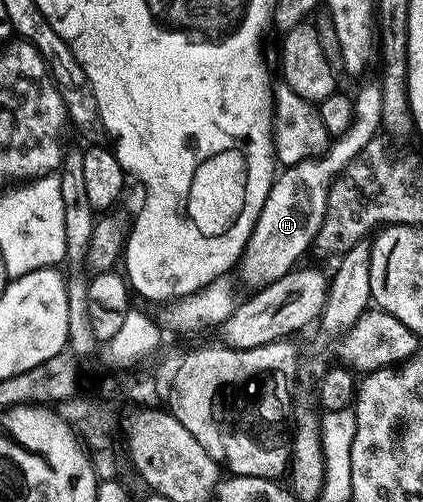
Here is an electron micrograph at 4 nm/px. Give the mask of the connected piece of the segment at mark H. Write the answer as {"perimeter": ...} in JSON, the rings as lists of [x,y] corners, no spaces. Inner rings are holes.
{"perimeter":[[[377,81],[366,82],[359,88],[358,94],[353,95],[353,99],[354,119],[348,128],[348,132],[344,132],[338,138],[333,139],[327,146],[326,151],[318,155],[317,158],[309,158],[295,166],[285,167],[270,185],[270,195],[256,220],[254,231],[246,245],[244,266],[246,262],[246,270],[250,277],[262,280],[261,282],[275,282],[285,274],[289,274],[301,263],[298,261],[305,256],[306,249],[309,246],[313,247],[318,241],[318,233],[326,219],[330,189],[334,181],[344,172],[344,168],[348,168],[350,161],[366,147],[368,140],[379,137],[380,131],[383,129],[382,113],[384,112],[384,96],[382,95],[381,85]]]}

